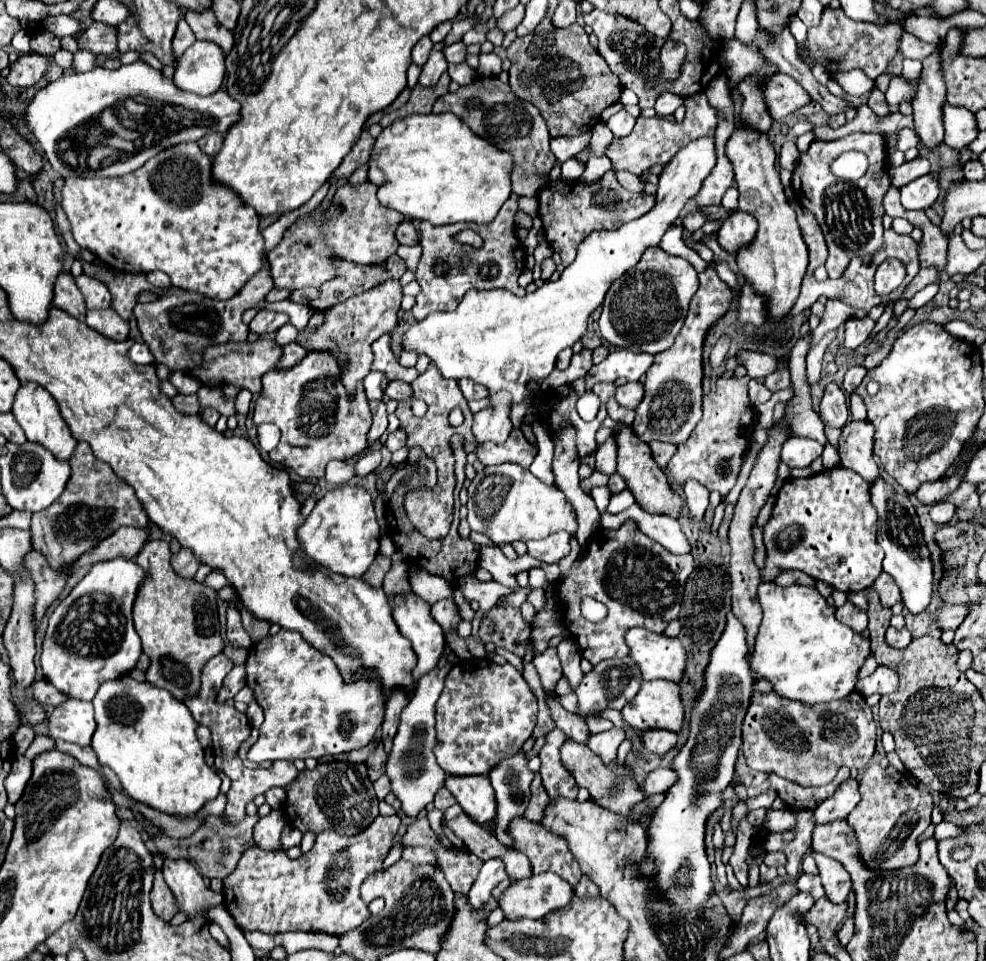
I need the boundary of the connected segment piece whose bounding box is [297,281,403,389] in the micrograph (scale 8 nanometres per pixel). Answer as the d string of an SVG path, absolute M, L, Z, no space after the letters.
M385 281L361 295L349 297L345 303L339 303L331 307L325 313L325 325L321 325L315 331L299 331L297 343L303 345L305 349L317 349L317 351L335 351L335 353L345 353L349 357L349 365L343 369L341 381L345 383L347 389L353 389L357 381L361 381L365 375L371 371L373 363L373 351L371 345L377 341L381 335L391 333L397 327L397 311L401 305L401 285L399 281Z

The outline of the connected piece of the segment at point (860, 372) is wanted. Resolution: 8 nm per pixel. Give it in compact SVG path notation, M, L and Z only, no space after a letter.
M855 365L851 367L847 373L845 373L845 379L843 379L843 391L847 393L853 393L857 389L857 385L863 381L867 369L863 369L861 365Z

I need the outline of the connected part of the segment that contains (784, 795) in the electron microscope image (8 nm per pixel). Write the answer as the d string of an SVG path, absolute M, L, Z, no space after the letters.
M841 767L841 771L837 771L837 775L833 777L831 783L827 783L825 787L801 787L799 783L781 779L777 775L769 775L771 785L779 791L779 797L785 801L787 807L799 807L799 809L815 809L821 801L825 801L829 795L833 795L833 791L837 789L839 783L843 783L849 775L847 767Z

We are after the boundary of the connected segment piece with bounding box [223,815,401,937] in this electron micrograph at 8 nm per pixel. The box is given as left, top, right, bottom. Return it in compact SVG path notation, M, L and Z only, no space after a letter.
M379 815L365 831L353 837L323 831L317 835L313 849L299 859L289 859L285 851L263 851L253 845L241 855L237 869L223 881L225 905L245 931L269 935L305 931L329 933L335 937L353 931L353 927L369 919L369 907L361 899L359 887L369 875L381 869L399 825L401 819L397 815Z

